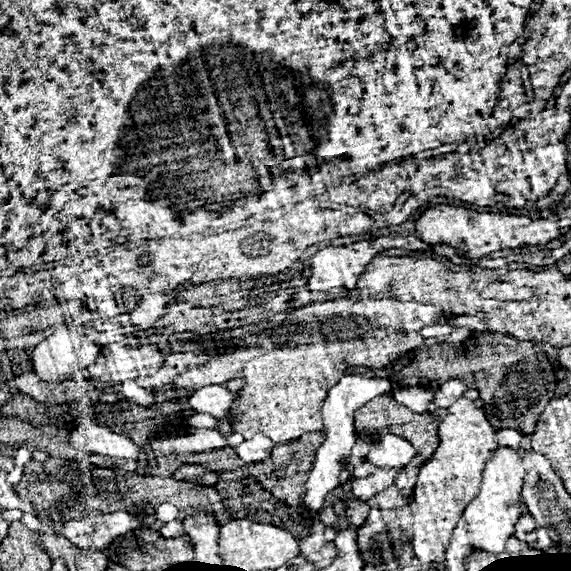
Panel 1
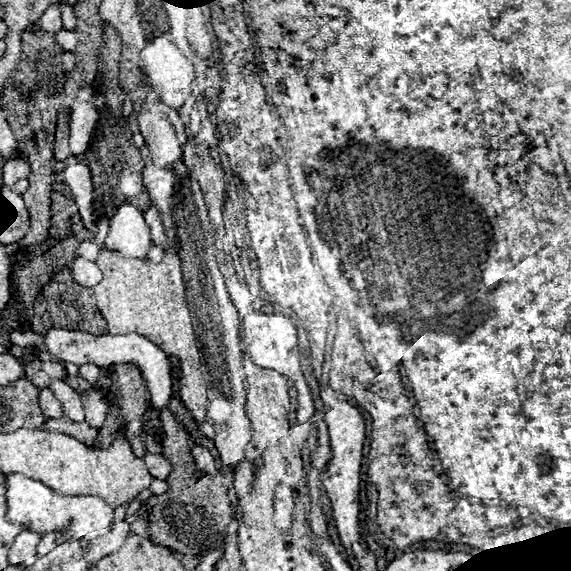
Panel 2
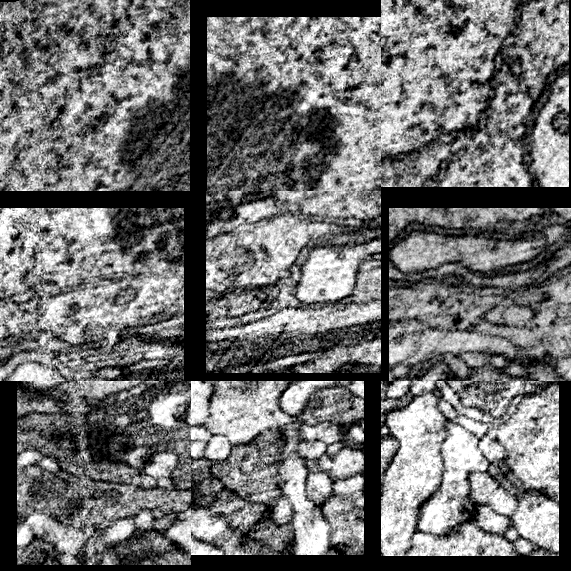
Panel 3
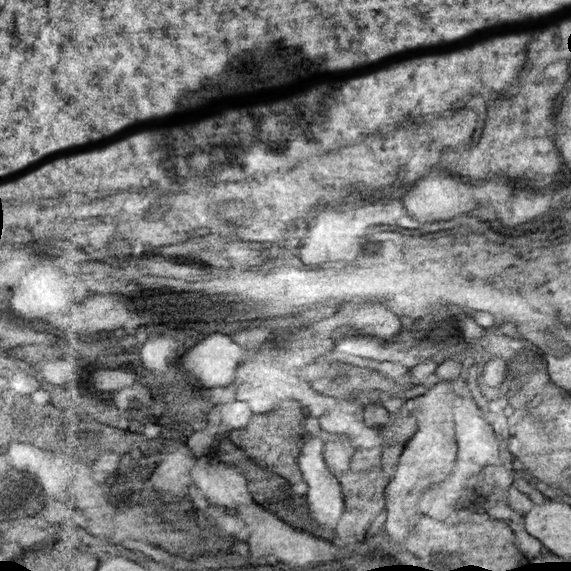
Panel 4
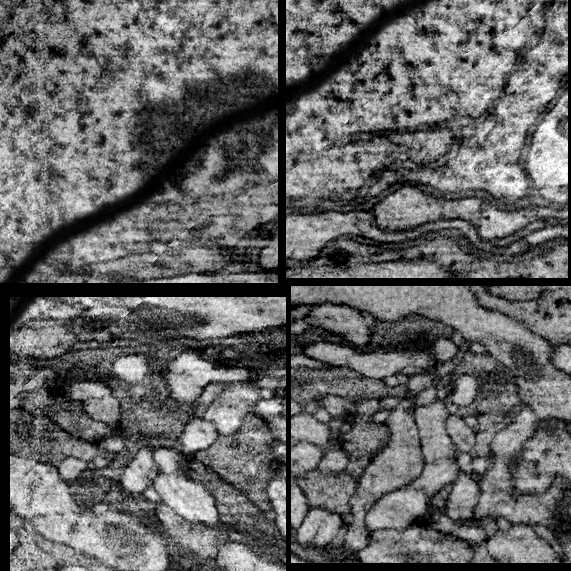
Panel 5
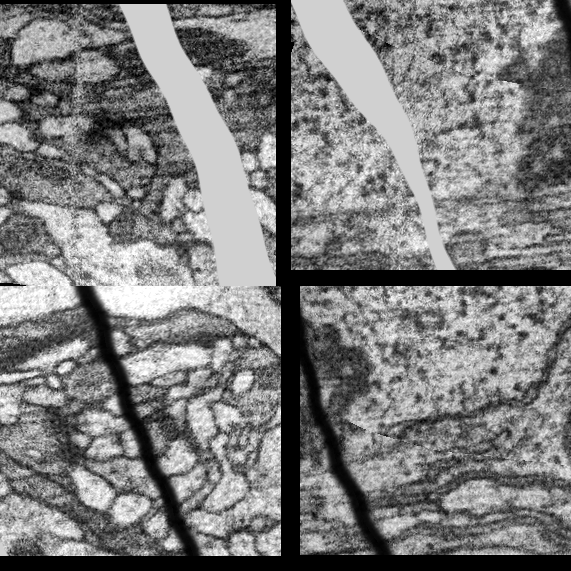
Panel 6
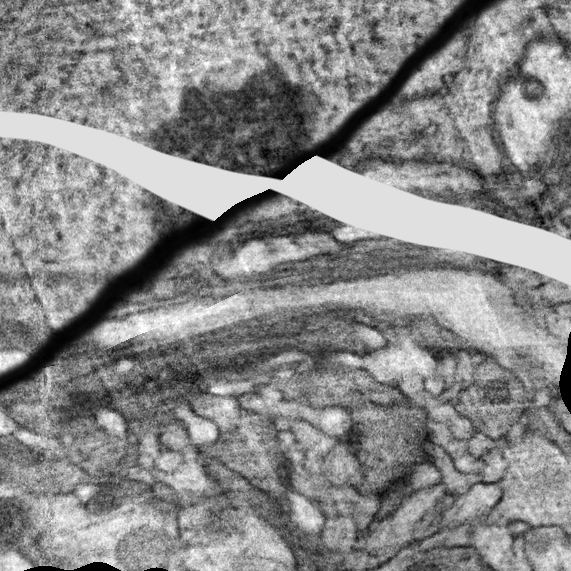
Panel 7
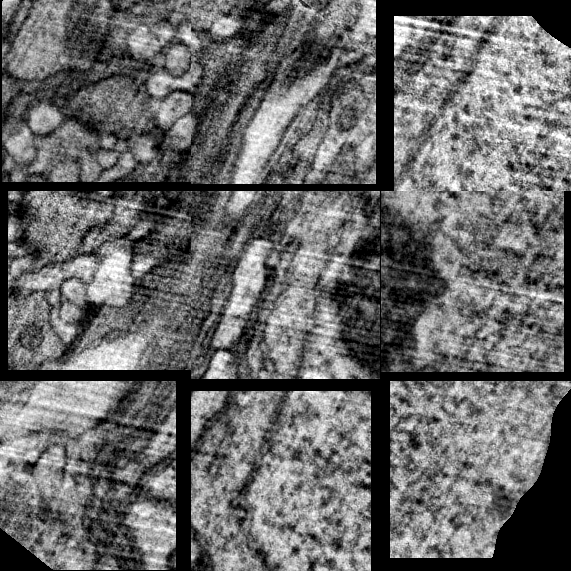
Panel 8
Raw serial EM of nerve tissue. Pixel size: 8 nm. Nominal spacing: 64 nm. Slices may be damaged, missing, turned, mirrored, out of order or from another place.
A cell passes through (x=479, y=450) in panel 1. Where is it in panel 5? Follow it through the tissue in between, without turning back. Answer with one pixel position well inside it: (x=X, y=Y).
(x=402, y=461)

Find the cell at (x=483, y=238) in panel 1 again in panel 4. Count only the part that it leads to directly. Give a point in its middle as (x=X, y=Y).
(x=439, y=197)

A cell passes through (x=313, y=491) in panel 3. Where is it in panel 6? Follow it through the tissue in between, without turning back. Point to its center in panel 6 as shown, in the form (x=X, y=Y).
(x=104, y=446)

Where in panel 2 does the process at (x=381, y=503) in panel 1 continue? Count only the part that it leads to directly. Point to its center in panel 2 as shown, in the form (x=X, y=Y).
(x=52, y=407)

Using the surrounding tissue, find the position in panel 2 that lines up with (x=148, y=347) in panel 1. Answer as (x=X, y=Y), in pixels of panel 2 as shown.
(x=177, y=159)

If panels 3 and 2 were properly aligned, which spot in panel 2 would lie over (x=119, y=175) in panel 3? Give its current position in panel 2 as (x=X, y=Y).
(x=372, y=142)

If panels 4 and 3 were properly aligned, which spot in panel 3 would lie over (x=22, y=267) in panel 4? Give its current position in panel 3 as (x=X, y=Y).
(x=0, y=362)

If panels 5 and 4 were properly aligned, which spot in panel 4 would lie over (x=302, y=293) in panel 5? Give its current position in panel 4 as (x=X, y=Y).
(x=330, y=287)

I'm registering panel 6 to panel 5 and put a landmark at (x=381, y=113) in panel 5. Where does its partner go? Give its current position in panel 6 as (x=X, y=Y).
(x=429, y=407)

